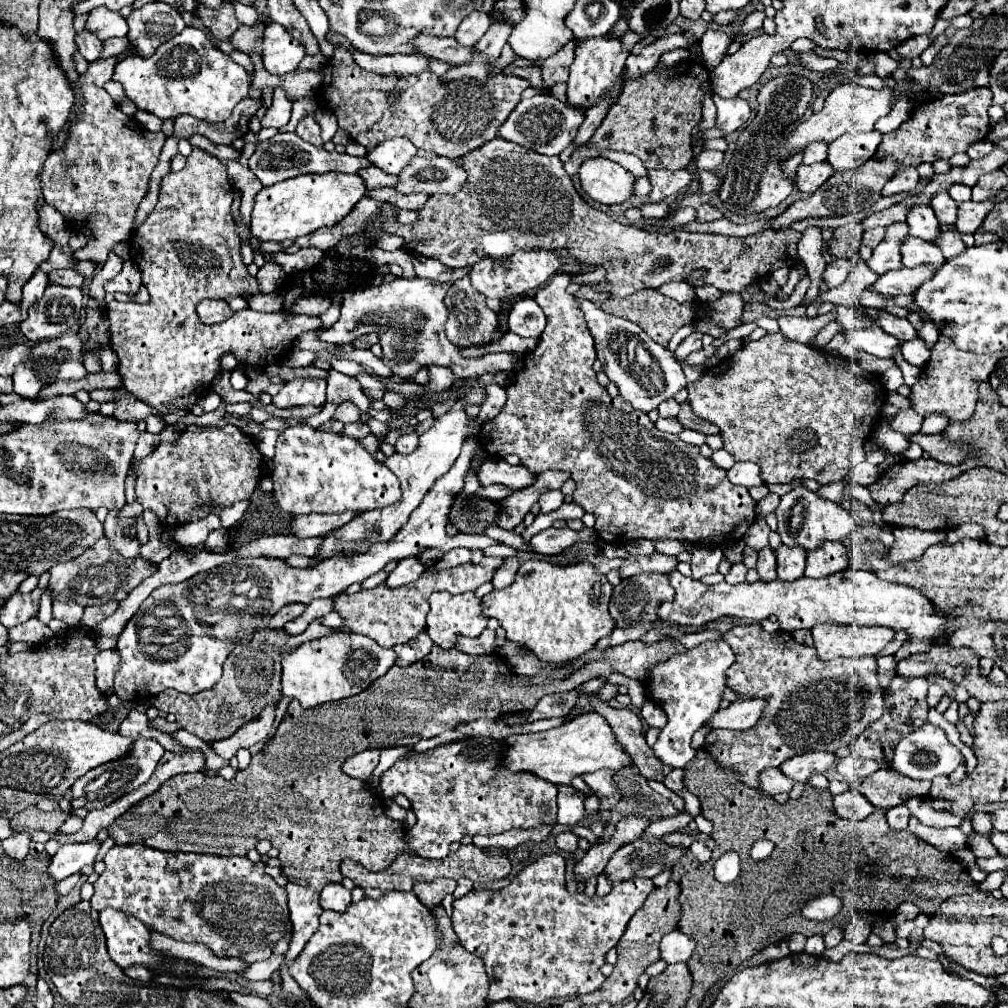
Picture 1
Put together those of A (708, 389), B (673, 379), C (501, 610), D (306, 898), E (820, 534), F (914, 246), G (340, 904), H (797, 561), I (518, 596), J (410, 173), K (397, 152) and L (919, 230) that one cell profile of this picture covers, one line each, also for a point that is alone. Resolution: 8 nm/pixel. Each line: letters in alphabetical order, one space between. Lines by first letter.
A
B
C I
D
E
F
G
H
J
K
L

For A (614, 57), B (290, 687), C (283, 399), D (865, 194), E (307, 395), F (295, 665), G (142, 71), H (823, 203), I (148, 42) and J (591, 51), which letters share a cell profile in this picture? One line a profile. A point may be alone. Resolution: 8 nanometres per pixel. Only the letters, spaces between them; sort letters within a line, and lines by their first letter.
A J
B F
C E
D H
G
I

